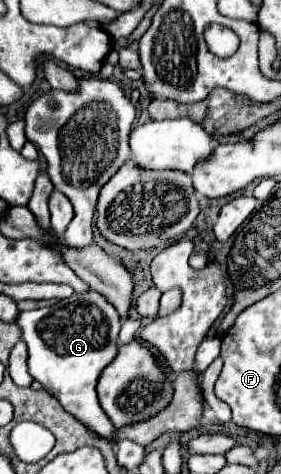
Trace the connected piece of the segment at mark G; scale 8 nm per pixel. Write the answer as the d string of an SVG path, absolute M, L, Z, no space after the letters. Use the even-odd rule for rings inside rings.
M86 291L74 293L68 299L58 301L52 307L42 307L34 311L24 311L18 315L16 323L22 329L22 339L28 345L28 369L30 375L52 393L60 405L80 419L88 429L110 439L114 435L114 425L102 411L96 397L96 381L102 369L118 353L118 333L120 315L100 293Z

